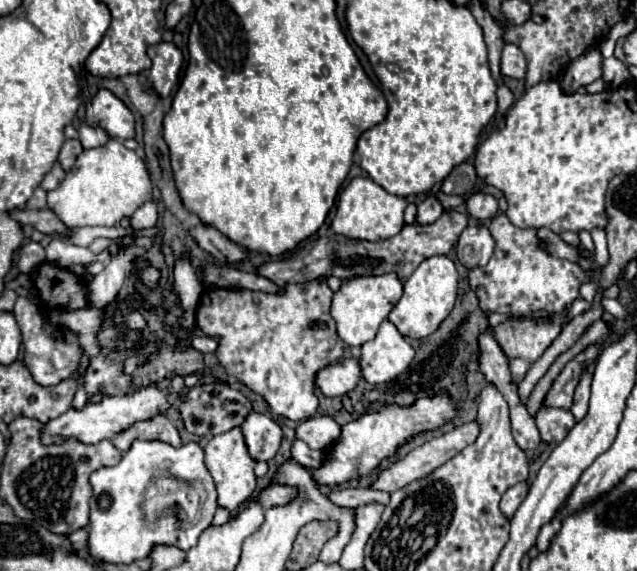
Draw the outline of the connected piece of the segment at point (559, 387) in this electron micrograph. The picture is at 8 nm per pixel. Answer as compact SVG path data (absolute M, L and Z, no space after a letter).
M591 346L591 348L583 350L579 356L575 356L571 362L567 362L565 368L561 370L561 374L553 380L541 406L545 406L545 408L571 408L573 388L577 386L577 376L581 374L583 366L589 366L593 362L597 352L599 352L599 348Z

